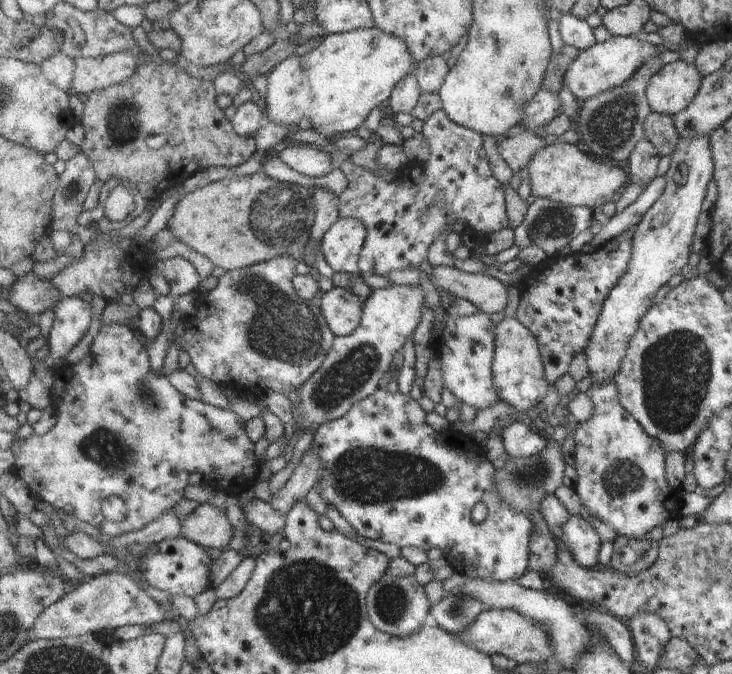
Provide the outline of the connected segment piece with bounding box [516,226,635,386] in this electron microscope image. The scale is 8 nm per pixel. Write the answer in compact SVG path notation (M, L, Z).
M635 226L621 232L619 236L598 246L593 253L575 252L567 257L547 256L544 261L531 267L523 277L519 286L520 300L516 318L529 327L537 338L546 369L546 378L551 386L570 372L570 365L574 357L583 353L591 341L606 297L610 295L610 291L622 279L629 267L633 251L631 238L634 230Z

